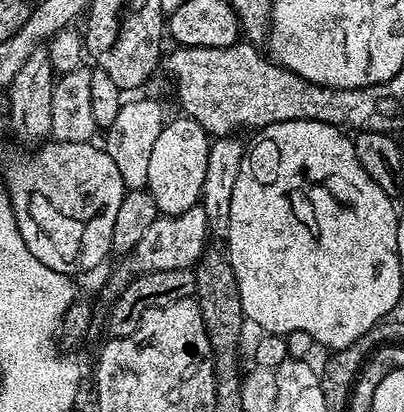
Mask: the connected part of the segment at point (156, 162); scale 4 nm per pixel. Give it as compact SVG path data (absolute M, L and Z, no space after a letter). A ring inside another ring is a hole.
M187 117L169 118L165 122L162 133L158 133L158 141L154 141L154 150L150 153L150 173L146 190L152 194L156 209L160 215L178 216L186 213L186 209L200 203L202 181L206 181L206 161L210 136L198 121Z

